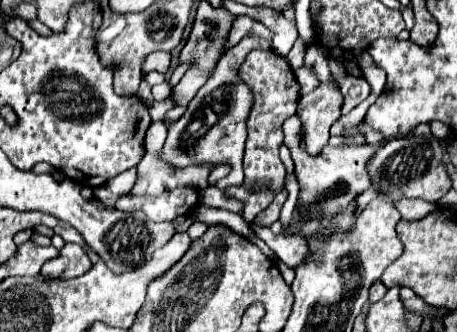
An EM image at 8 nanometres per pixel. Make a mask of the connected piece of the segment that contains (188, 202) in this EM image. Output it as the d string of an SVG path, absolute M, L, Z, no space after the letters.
M193 187L173 189L159 197L121 197L119 211L143 211L151 221L173 221L177 215L189 215L199 205L199 195Z

